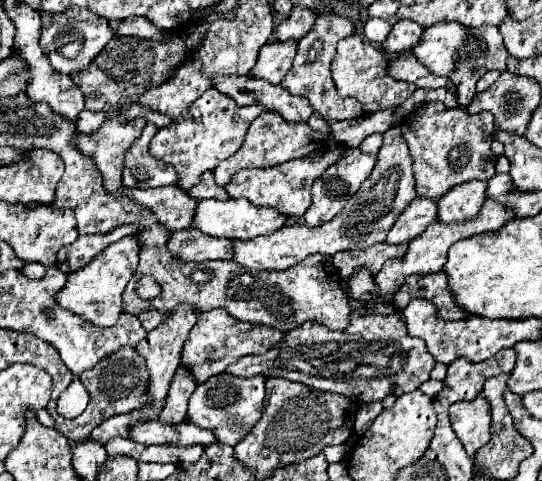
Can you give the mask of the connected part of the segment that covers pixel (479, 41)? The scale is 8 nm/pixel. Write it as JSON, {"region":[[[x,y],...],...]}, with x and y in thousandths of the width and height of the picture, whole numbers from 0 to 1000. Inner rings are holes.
{"region":[[[889,52],[889,56],[875,56],[860,64],[860,94],[838,114],[838,131],[841,143],[827,156],[827,164],[838,173],[841,193],[845,193],[845,222],[863,222],[875,193],[878,193],[878,173],[882,164],[904,148],[904,143],[934,143],[934,123],[937,123],[937,106],[926,94],[926,77],[915,52]],[[886,143],[886,152],[878,152]]]}

